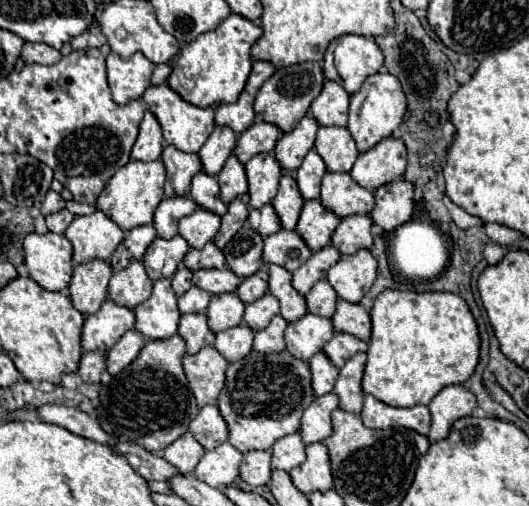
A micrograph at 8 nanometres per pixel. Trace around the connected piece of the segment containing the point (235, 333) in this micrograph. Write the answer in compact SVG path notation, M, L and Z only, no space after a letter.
M245 323L237 325L237 327L231 327L231 329L225 329L217 335L217 341L215 341L215 349L229 361L239 361L243 359L251 347L253 347L253 329L247 327Z

